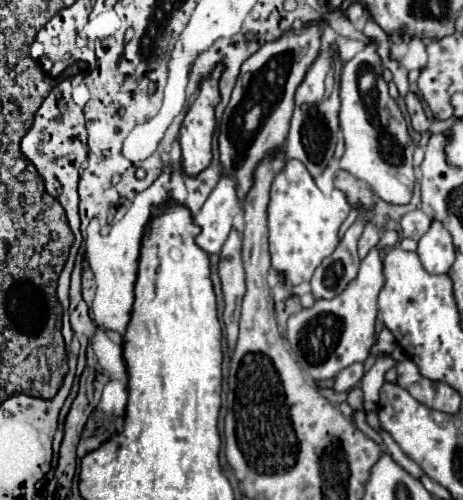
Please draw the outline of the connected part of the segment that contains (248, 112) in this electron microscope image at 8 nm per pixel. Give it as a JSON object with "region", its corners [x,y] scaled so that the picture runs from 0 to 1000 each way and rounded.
{"region":[[[665,48],[652,68],[618,64],[609,76],[570,88],[518,136],[518,152],[501,180],[492,216],[471,252],[471,300],[479,348],[510,364],[510,388],[523,404],[549,368],[549,340],[570,316],[587,316],[609,300],[626,232],[635,220],[635,184],[657,160],[670,128],[691,100],[695,52]]]}

